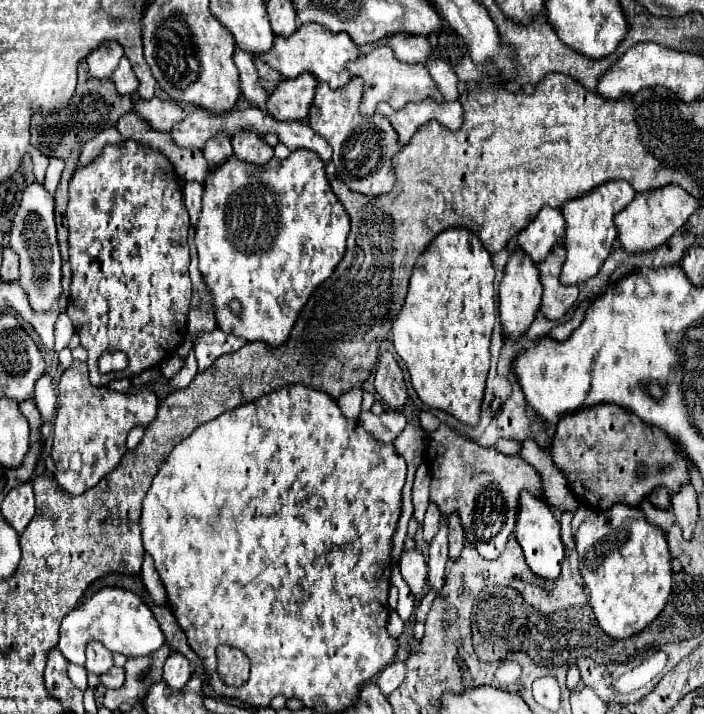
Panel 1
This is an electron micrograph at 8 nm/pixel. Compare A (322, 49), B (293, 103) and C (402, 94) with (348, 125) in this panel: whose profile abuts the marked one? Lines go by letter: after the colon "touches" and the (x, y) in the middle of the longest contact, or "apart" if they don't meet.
A: touches (334, 88)
B: touches (313, 99)
C: touches (362, 97)

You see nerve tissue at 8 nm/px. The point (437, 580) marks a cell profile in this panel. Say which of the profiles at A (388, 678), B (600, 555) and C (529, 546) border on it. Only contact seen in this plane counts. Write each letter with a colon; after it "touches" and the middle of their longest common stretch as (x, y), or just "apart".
A: apart
B: apart
C: apart

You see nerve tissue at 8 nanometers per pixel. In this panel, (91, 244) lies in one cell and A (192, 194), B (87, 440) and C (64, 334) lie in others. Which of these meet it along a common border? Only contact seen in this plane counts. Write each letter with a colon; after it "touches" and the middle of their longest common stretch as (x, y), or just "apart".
A: touches (185, 206)
B: touches (89, 377)
C: touches (70, 321)

